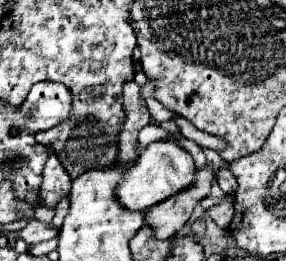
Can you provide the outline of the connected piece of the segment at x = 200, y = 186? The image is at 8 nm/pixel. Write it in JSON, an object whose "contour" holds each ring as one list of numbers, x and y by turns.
{"contour":[[202,168,196,172,194,186,146,210,144,224,154,230,154,236,158,240,174,238,176,232,190,220,194,206,208,196,212,178,214,178,214,172,210,168]]}

